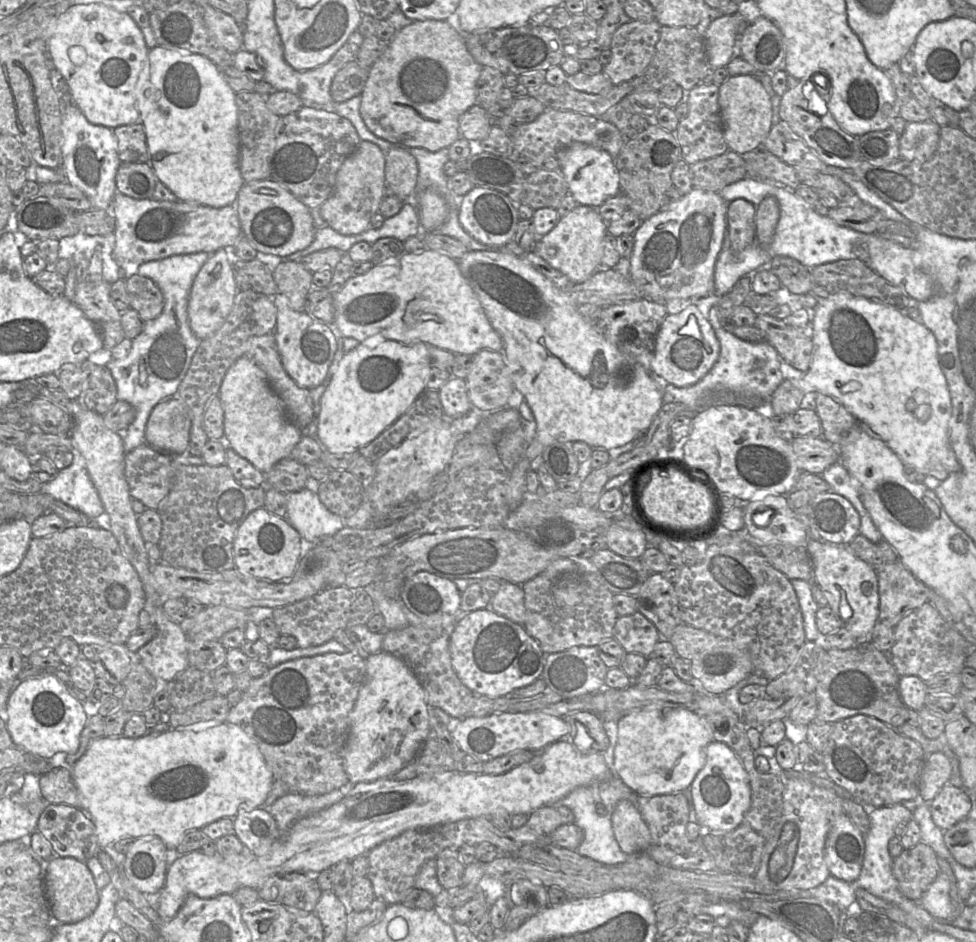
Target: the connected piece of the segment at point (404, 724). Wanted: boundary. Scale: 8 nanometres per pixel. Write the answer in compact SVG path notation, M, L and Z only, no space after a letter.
M383 651L369 655L365 662L366 679L350 714L349 730L342 752L344 769L350 785L392 777L414 761L430 730L426 693L407 665Z

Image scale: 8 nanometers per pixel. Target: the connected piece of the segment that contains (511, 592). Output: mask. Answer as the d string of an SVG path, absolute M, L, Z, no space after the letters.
M503 582L491 599L491 610L524 626L525 602L522 585Z

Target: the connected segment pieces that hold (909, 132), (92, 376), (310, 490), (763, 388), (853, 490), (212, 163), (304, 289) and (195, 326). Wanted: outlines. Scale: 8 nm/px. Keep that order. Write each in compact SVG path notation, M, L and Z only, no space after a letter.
M932 118L908 122L899 137L900 157L913 162L926 162L937 151L941 126Z
M93 365L78 399L88 410L104 416L117 401L115 380L105 365Z
M311 484L298 492L284 494L285 519L307 546L316 545L318 538L323 535L334 536L344 527L342 518L325 508Z
M717 306L708 308L707 319L720 343L720 356L710 372L698 383L684 388L664 385L664 402L684 404L691 415L710 406L733 405L733 397L721 398L718 394L746 395L767 403L773 392L783 382L780 371L781 358L776 350L766 341L747 342L724 330L717 317Z
M838 461L829 466L821 477L830 485L831 491L847 498L854 506L860 516L860 529L862 532L862 522L864 522L865 507L859 495L857 482L852 478L843 464Z
M160 45L149 49L136 85L140 122L144 125L151 164L157 178L178 200L214 208L236 203L244 185L240 168L238 106L236 93L224 79L221 69L198 53L185 53Z
M300 261L282 262L273 271L278 291L288 298L296 311L306 311L307 295L314 288L312 275Z
M224 248L215 251L201 267L193 280L188 300L188 322L199 340L213 335L225 322L238 292L235 271Z

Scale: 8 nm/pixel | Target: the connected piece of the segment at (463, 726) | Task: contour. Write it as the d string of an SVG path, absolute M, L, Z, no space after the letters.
M541 711L502 712L485 717L454 719L451 735L459 748L485 763L515 751L540 752L548 745L571 732L571 725L557 717Z

